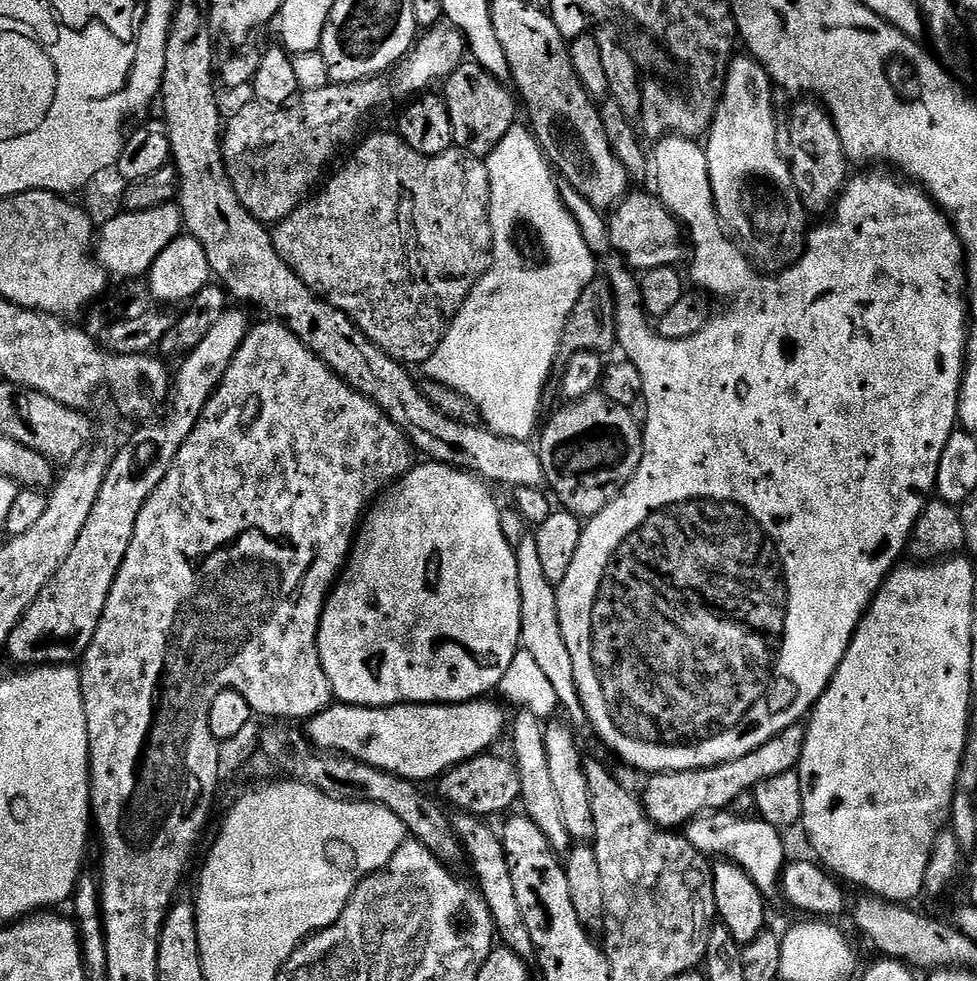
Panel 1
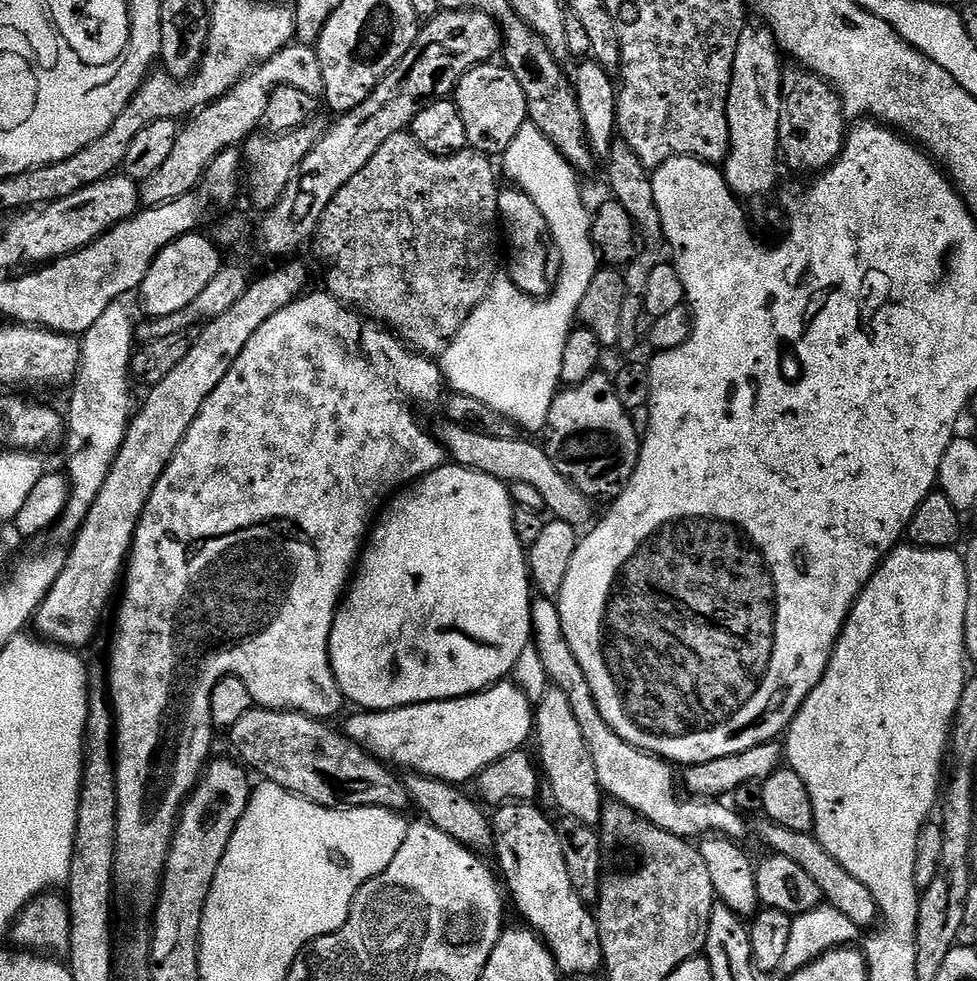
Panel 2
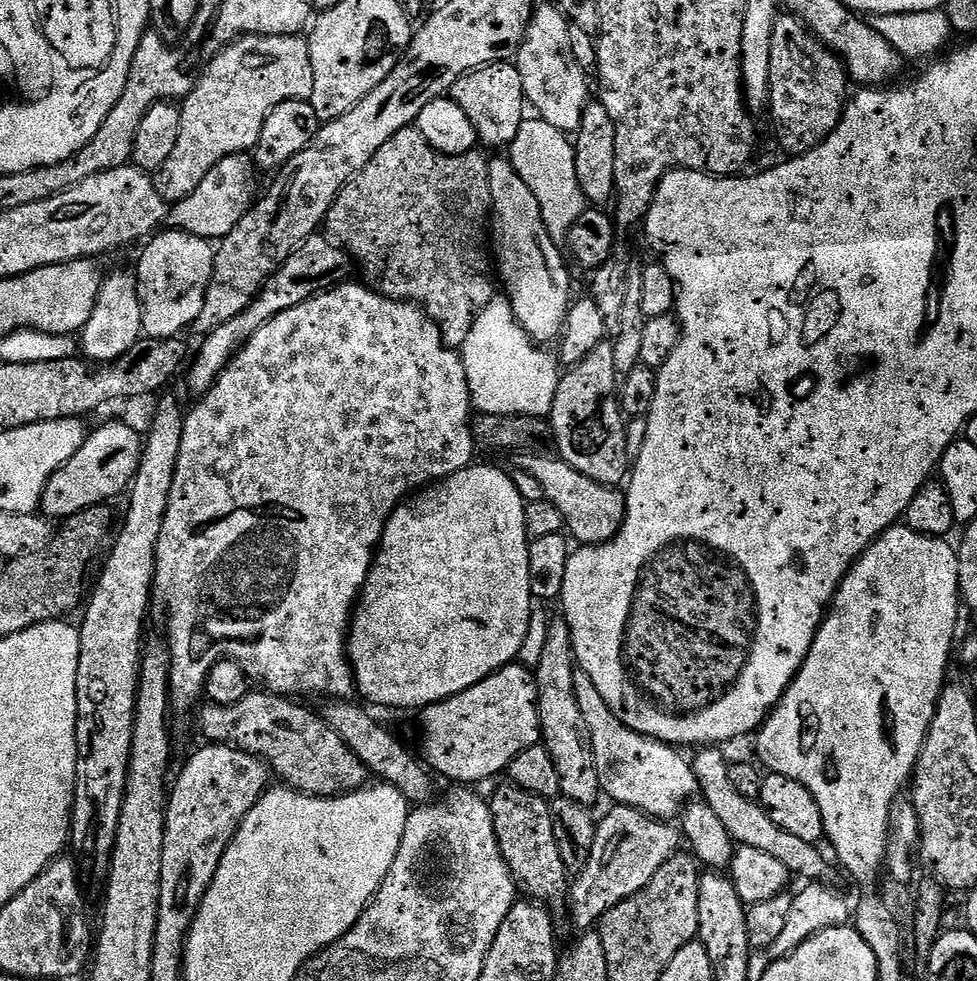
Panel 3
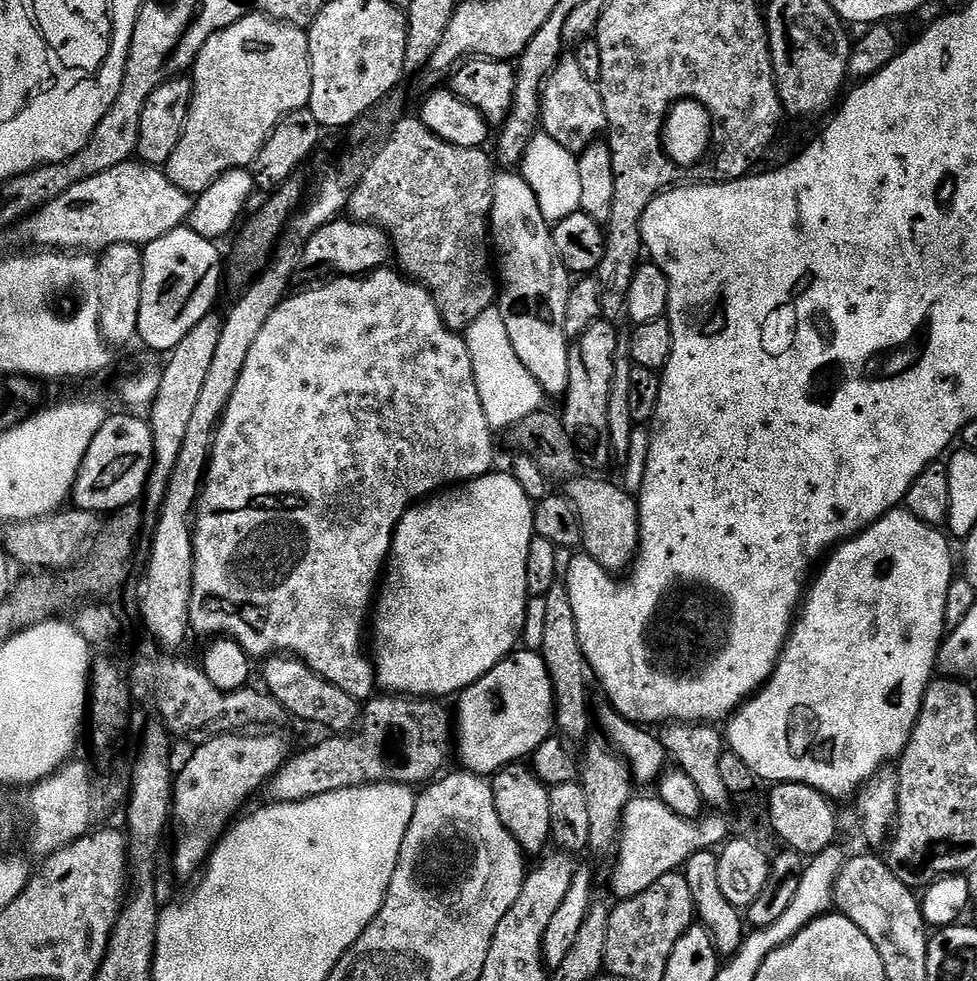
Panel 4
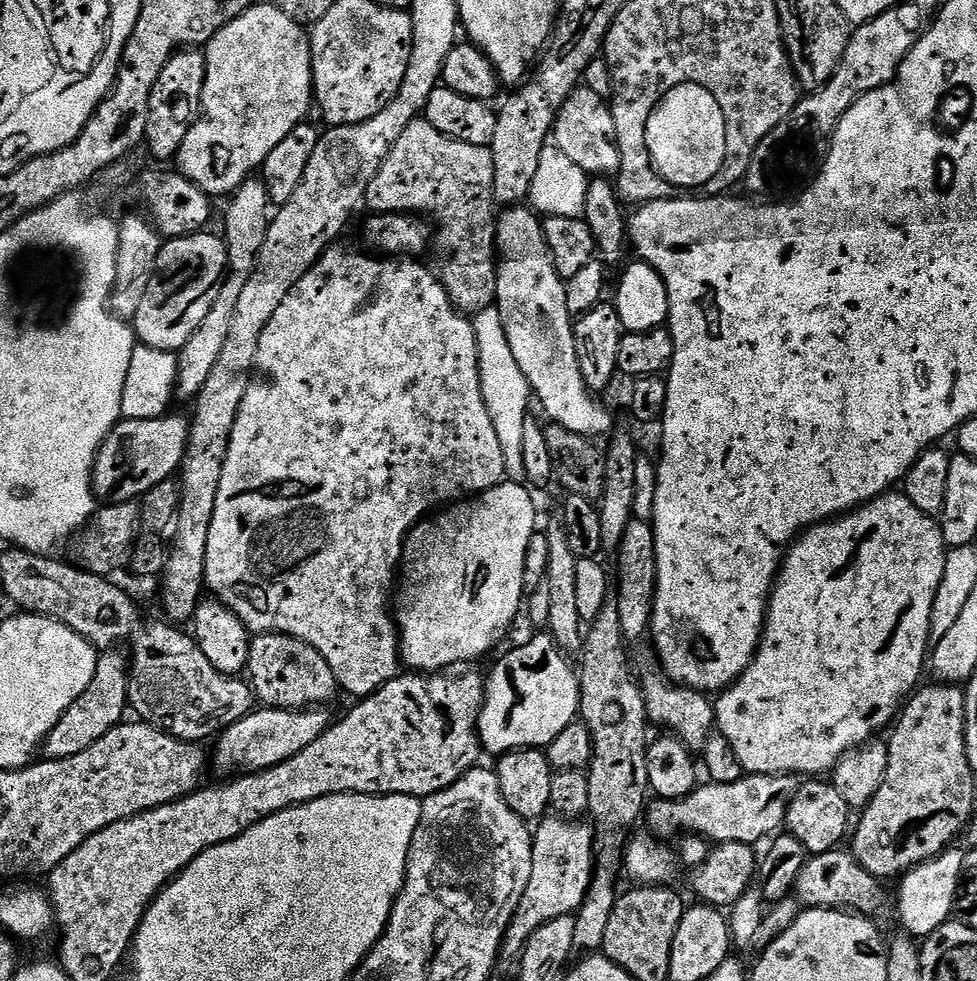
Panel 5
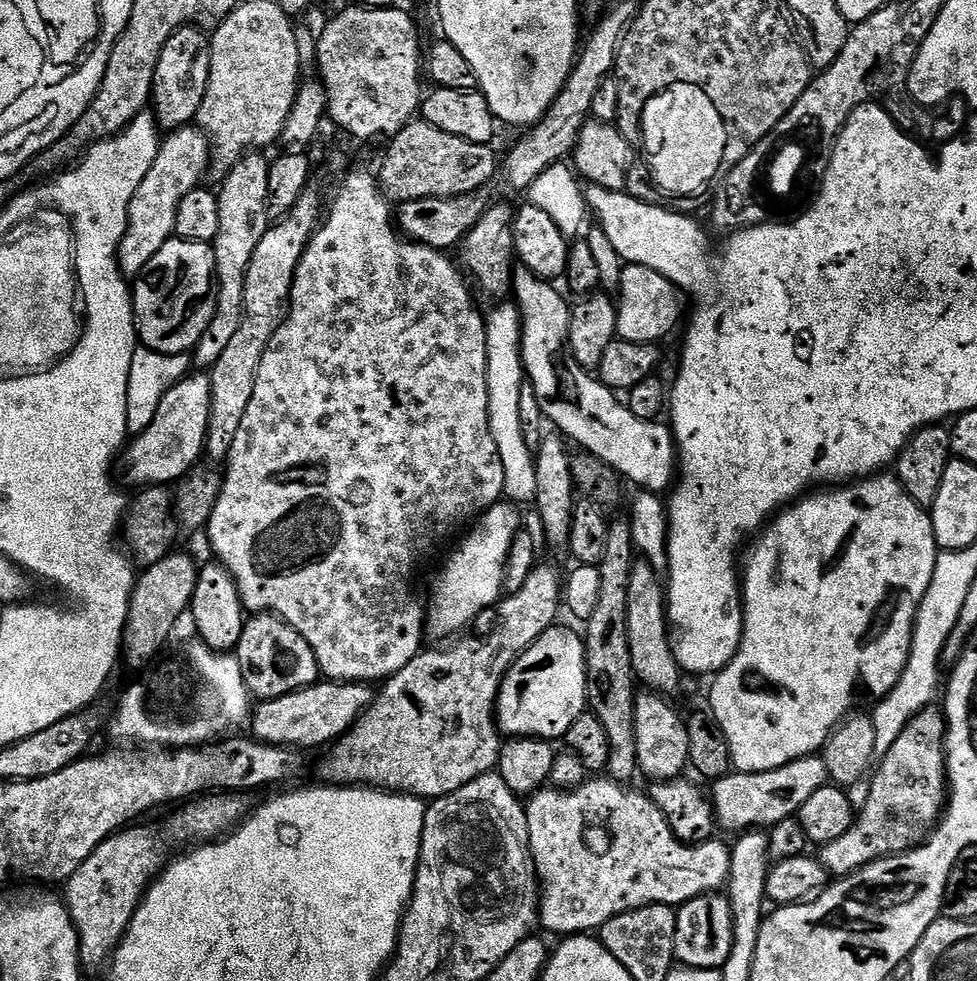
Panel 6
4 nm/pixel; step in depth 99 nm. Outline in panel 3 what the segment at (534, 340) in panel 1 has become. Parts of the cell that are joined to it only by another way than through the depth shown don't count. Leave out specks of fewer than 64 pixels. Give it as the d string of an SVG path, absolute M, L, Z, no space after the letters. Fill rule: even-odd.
M539 118L525 119L518 130L518 138L514 138L510 146L512 164L518 170L522 182L534 190L534 198L538 198L540 213L548 232L557 242L567 241L574 222L586 211L586 201L574 170L575 153L573 141L565 133L554 130L550 122ZM493 295L491 302L480 311L462 349L462 359L472 403L480 412L490 414L518 414L519 416L547 417L552 410L556 387L562 375L558 360L531 340L528 331L518 323L510 302L503 295Z

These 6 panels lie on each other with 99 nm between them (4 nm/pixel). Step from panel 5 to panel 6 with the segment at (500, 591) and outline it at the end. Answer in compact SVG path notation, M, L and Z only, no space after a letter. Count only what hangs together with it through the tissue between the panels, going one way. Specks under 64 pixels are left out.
M497 502L492 505L491 508L487 508L485 512L480 513L478 519L471 525L472 529L468 532L468 537L465 538L464 541L461 542L460 545L456 548L456 553L453 554L452 557L449 558L448 561L444 564L444 569L441 570L440 573L436 576L436 581L432 584L432 597L427 597L426 600L426 632L429 637L432 636L452 636L455 637L457 634L455 632L460 632L464 627L467 626L468 623L471 622L475 616L480 616L484 611L487 610L488 607L495 605L497 601L501 599L502 591L500 592L500 588L503 589L505 587L504 583L504 573L508 566L508 555L510 554L510 550L512 549L512 543L514 542L514 538L516 537L517 532L521 531L522 524L520 524L520 512L521 509L517 507L517 505L511 502Z

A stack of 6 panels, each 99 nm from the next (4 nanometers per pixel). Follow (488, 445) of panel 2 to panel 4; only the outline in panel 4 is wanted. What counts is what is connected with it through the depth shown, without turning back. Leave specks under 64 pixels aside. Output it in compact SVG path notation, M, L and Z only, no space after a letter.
M588 474L567 481L566 495L578 515L582 526L583 551L607 572L624 574L631 569L640 547L640 505L633 493L619 483L591 480Z

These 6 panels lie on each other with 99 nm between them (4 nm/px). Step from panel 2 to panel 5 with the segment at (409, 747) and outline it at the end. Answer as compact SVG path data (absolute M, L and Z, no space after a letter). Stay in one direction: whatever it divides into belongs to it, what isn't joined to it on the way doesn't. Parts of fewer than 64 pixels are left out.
M551 635L536 636L533 640L528 640L525 644L520 644L517 648L512 648L496 665L492 668L492 673L487 673L484 682L484 704L480 707L480 722L478 731L480 734L480 747L485 753L488 752L492 758L499 758L505 752L516 752L519 748L538 748L547 749L550 742L554 742L554 738L558 738L558 734L562 734L562 730L566 730L566 726L570 726L580 714L580 681L578 672L575 667L568 665L569 657L560 651L559 646L552 641Z

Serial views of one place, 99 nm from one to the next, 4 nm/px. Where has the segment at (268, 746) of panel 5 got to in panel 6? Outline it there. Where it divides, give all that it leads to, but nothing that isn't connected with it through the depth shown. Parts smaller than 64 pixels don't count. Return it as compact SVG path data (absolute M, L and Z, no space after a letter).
M317 682L309 688L303 688L273 700L261 700L250 712L251 735L267 744L286 744L289 748L301 750L320 748L323 744L331 745L339 740L344 733L350 731L353 724L356 723L356 719L372 705L374 692L373 689L368 688L371 687L364 682Z

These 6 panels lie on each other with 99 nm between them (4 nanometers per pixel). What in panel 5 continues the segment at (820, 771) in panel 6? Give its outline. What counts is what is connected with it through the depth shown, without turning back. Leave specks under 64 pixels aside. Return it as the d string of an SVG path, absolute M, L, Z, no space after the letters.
M745 774L740 780L730 782L729 785L716 784L711 782L701 783L688 796L681 800L653 799L646 808L646 821L653 837L672 836L675 832L684 834L695 834L704 837L709 842L716 844L739 844L759 845L758 842L763 836L771 837L781 831L782 825L788 819L788 807L796 792L799 790L801 781L795 775L786 776L757 776Z

